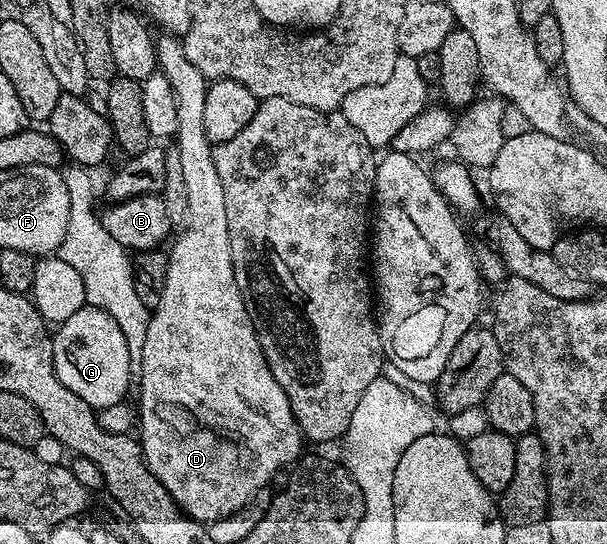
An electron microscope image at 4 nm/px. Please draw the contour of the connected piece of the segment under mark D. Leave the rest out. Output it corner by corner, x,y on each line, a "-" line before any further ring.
164,35
159,38
156,42
156,63
159,69
159,72
164,73
166,79
169,80
169,83
172,84
172,93
176,96
176,105
177,105
177,119
174,126
174,148
178,151
178,160
182,162
182,179
186,183
186,200
187,206
186,211
188,212
188,220
186,224
179,230
180,238
177,239
176,242
173,240
171,242
172,249
169,248
167,250
168,255
168,266
166,267
166,283
162,287
162,295
158,299
158,307
154,310
151,310
148,326
146,327
146,343
142,346
142,371
138,375
138,385
140,381
140,405
138,404
138,440
140,446
142,447
142,451
144,452
144,462
150,467
150,471
153,473
155,477
157,477
160,482
166,487
166,491
170,494
173,499
176,500
177,506
187,516
191,517
194,521
199,521
201,523
211,523
214,521
222,520
224,517
228,517
233,513
238,512
244,506
248,504
249,501
252,500
252,497
258,492
260,489
265,488
269,484
267,482
271,479
272,476
275,475
279,469
284,469
288,464
291,463
292,460
295,459
296,456
299,458
301,456
300,453
300,441
302,442
302,434
300,431
300,424
296,422
296,416
292,413
292,408
290,407
290,399
286,395
286,391
282,391
282,387
278,387
278,381
274,379
274,375
270,371
270,367
268,366
268,360
264,358
264,352
260,349
260,336
256,333
256,326
252,324
252,317
248,314
248,308
244,305
244,297
240,294
240,288
238,287
238,283
234,279
234,263
232,262
232,256
230,255
230,231
228,230
228,224
226,223
226,195
222,195
222,179
218,179
218,167
214,163
214,155
212,154
214,148
214,142
206,135
206,126
202,120
202,111
206,108
206,91
209,87
209,82
204,78
202,74
198,71
198,67
194,67
194,63
190,63
190,59
186,59
186,51
184,50
183,44
177,38
171,35

